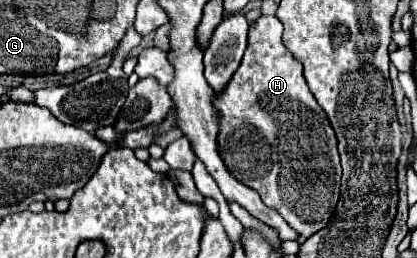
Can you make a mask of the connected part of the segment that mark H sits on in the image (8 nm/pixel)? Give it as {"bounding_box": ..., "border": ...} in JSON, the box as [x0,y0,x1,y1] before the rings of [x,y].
{"bounding_box":[212,16,342,240],"border":[[[260,16],[254,24],[250,24],[248,46],[242,62],[226,88],[212,98],[212,104],[220,114],[218,152],[228,172],[238,182],[256,190],[266,206],[274,208],[294,230],[298,230],[300,236],[304,236],[302,240],[322,230],[334,214],[340,198],[342,170],[336,134],[326,112],[320,108],[304,80],[302,64],[294,60],[292,52],[282,44],[282,22],[276,16]]]}

